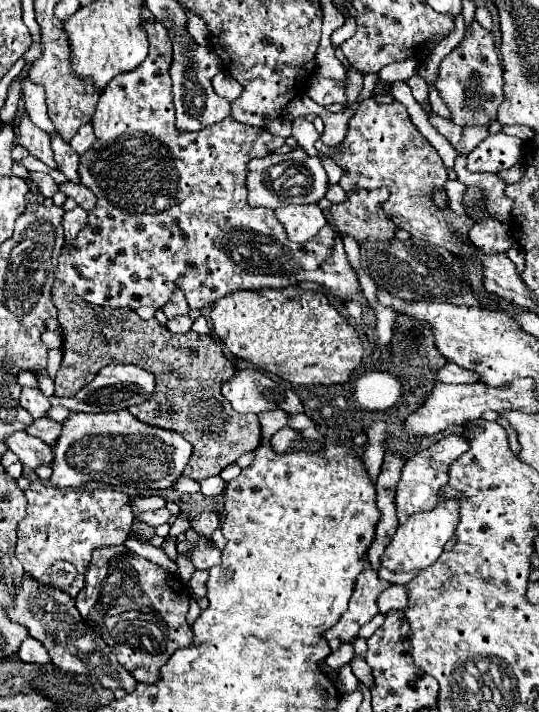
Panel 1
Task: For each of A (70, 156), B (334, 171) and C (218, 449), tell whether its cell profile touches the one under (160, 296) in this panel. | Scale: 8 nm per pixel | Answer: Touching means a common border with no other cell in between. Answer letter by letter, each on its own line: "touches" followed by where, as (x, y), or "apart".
A: touches (77, 169)
B: apart
C: touches (88, 301)

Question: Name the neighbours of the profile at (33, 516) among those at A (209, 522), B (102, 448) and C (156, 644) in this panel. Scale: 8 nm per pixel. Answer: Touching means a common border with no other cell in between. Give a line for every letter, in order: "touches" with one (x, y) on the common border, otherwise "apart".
A: apart
B: touches (64, 487)
C: touches (89, 564)

